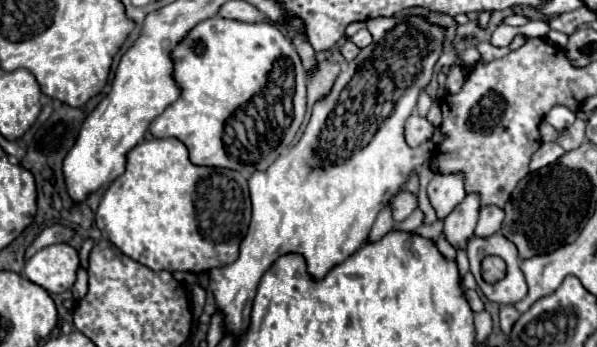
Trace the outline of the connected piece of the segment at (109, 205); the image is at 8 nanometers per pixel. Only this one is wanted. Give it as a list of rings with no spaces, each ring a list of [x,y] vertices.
[[[145,140],[137,144],[127,154],[125,172],[107,188],[95,222],[97,228],[129,258],[151,268],[151,270],[187,270],[187,272],[207,272],[217,266],[225,266],[237,260],[239,244],[247,234],[251,220],[251,202],[247,194],[247,218],[245,218],[245,178],[235,170],[207,168],[191,164],[187,148],[175,140]]]

